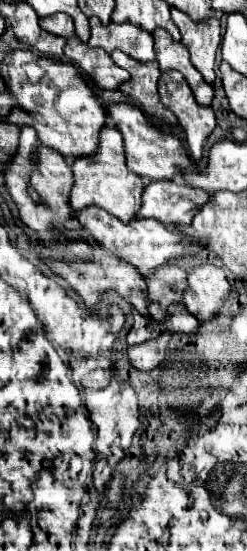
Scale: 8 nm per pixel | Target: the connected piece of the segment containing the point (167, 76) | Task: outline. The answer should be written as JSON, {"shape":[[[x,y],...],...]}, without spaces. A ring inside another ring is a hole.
{"shape":[[[179,72],[161,74],[159,96],[161,104],[177,116],[179,126],[185,132],[189,154],[195,162],[199,162],[203,156],[203,144],[217,124],[211,106],[201,106],[195,102],[191,88]]]}

